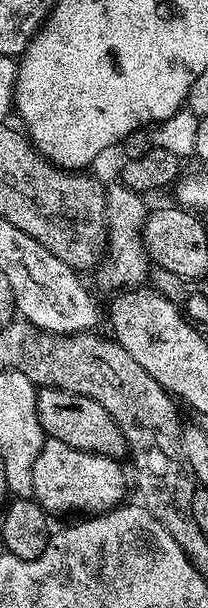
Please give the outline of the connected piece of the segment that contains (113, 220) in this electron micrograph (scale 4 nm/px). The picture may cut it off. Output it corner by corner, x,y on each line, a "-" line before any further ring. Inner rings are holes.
120,182
106,184
106,255
96,269
98,280
106,288
122,290
127,286
142,286
147,283
148,275
152,270
152,261
142,241
142,230
146,226
148,207
144,201
143,193
132,190

